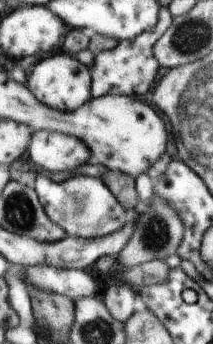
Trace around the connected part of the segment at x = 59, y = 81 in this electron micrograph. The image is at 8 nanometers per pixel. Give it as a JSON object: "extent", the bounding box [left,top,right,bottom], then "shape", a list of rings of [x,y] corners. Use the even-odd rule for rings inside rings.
{"extent":[25,53,94,111],"shape":[[[67,53],[47,56],[43,61],[39,61],[35,69],[27,74],[25,83],[43,105],[51,109],[59,109],[59,111],[77,111],[93,97],[94,79],[90,68],[79,63],[75,56],[67,55]]]}

